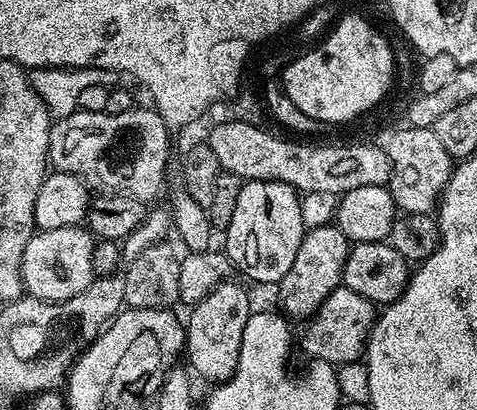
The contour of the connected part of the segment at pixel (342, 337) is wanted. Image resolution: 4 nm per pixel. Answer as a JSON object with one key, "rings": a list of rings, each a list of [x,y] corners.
{"rings":[[[343,285],[334,289],[330,297],[317,309],[315,315],[307,320],[300,347],[312,359],[321,359],[324,365],[341,365],[357,362],[365,354],[368,345],[368,334],[376,321],[377,312],[366,297],[358,297],[354,289]]]}

